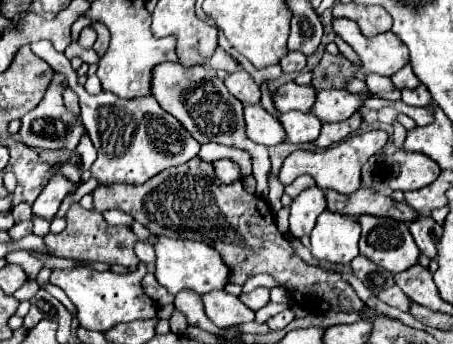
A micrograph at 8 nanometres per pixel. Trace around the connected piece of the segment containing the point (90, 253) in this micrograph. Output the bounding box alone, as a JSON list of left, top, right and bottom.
[35,202,139,268]

